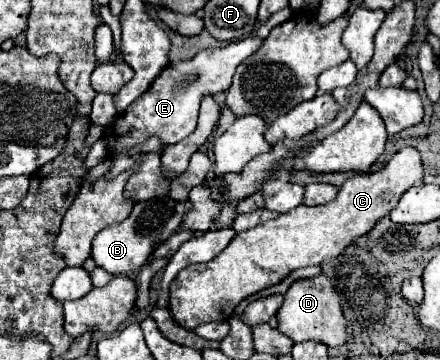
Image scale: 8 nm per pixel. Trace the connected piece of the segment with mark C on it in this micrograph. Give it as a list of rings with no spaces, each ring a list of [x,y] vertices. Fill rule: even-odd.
[[[402,148],[380,172],[346,180],[332,202],[324,206],[298,206],[274,220],[236,234],[214,260],[192,264],[174,278],[170,288],[170,312],[174,320],[186,330],[194,330],[202,322],[228,320],[246,296],[278,284],[292,270],[336,258],[356,236],[372,230],[422,176],[424,170],[418,150]]]

